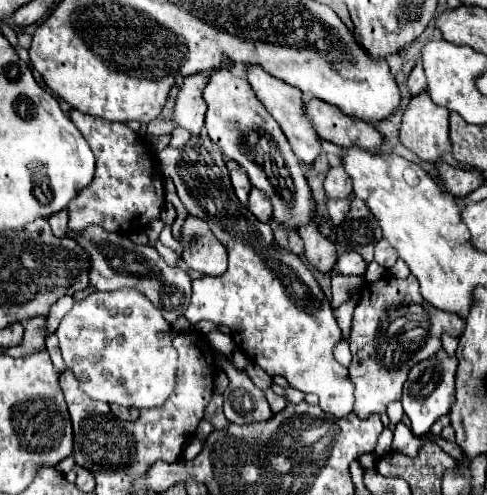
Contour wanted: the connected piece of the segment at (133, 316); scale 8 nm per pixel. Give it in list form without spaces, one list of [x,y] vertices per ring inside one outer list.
[[[133,288],[93,292],[77,300],[61,320],[57,336],[67,368],[93,400],[143,410],[161,406],[175,390],[177,350],[171,344],[171,324]]]

